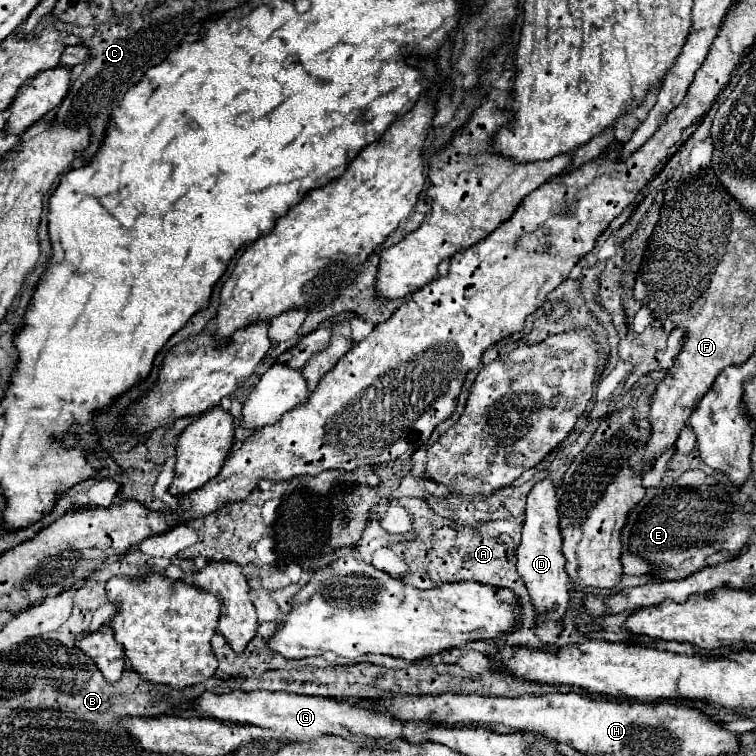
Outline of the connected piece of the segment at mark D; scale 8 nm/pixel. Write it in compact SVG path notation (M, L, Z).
M550 480L538 482L530 494L528 494L528 504L526 504L526 518L522 526L522 542L516 550L518 556L518 574L522 576L530 602L536 610L536 636L544 646L554 646L560 632L562 632L562 620L568 608L570 600L570 582L568 574L564 570L566 558L560 552L562 546L562 536L558 528L558 498L554 484Z

